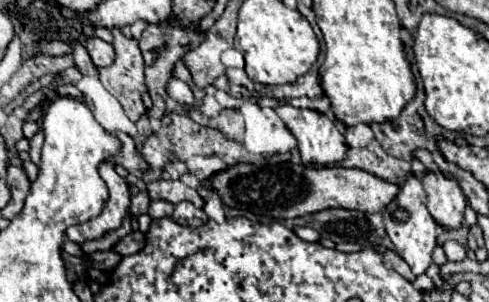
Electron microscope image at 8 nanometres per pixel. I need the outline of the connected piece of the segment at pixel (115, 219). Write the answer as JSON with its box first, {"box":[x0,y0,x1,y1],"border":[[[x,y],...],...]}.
{"box":[66,163,130,245],"border":[[[102,163],[98,167],[98,171],[100,171],[100,177],[106,181],[110,195],[108,195],[106,207],[102,209],[102,213],[98,217],[90,219],[90,223],[82,223],[82,225],[70,227],[66,231],[68,239],[78,245],[92,241],[92,239],[100,239],[108,231],[118,229],[122,225],[122,219],[128,215],[130,193],[128,193],[126,181],[114,171],[114,165],[110,165],[110,163]]]}

